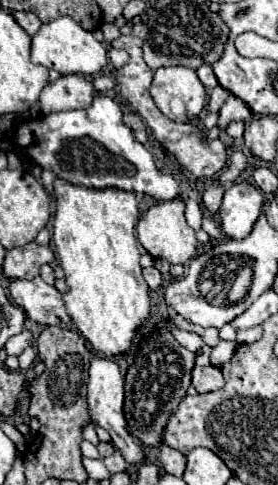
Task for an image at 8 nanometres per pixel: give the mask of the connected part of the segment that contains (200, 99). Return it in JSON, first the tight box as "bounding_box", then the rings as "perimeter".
{"bounding_box":[151,66,207,122],"perimeter":[[[163,66],[155,70],[151,96],[157,108],[177,122],[197,118],[207,102],[207,90],[199,82],[197,72],[185,66]]]}

